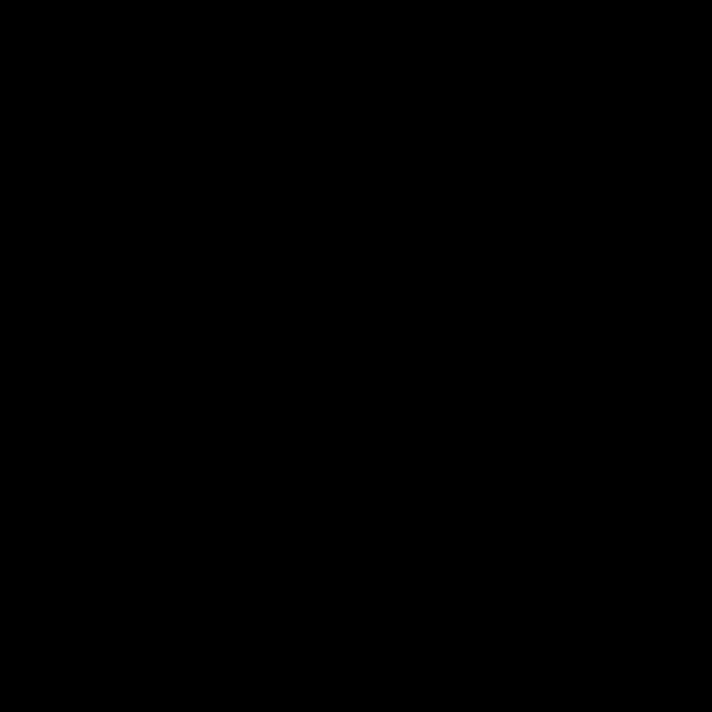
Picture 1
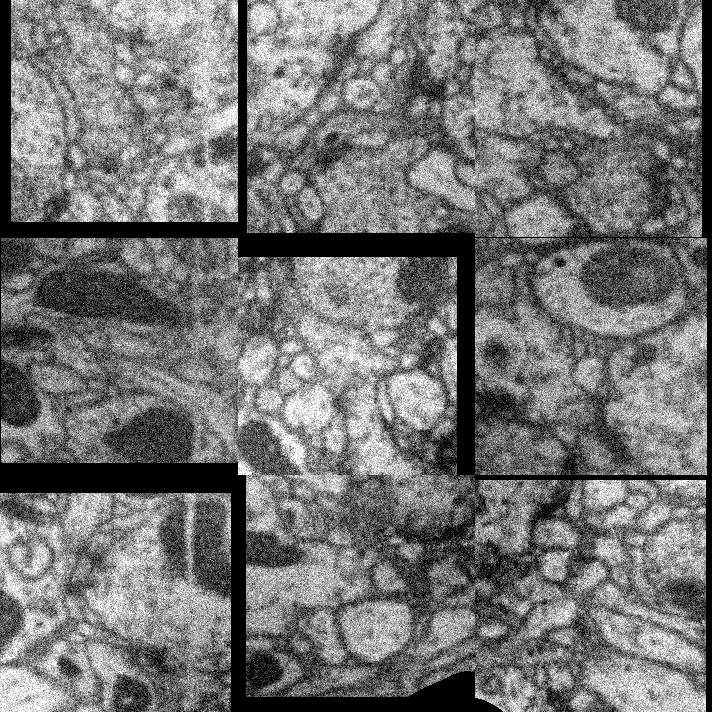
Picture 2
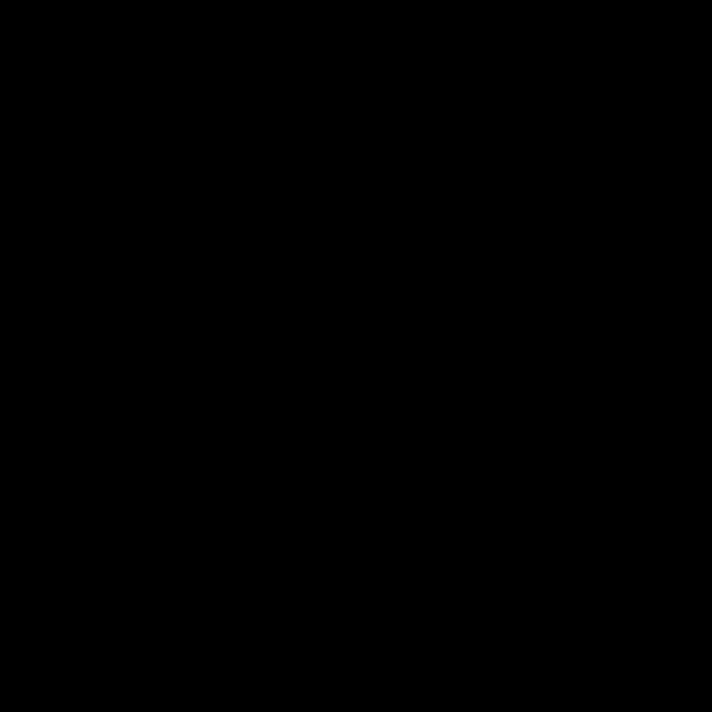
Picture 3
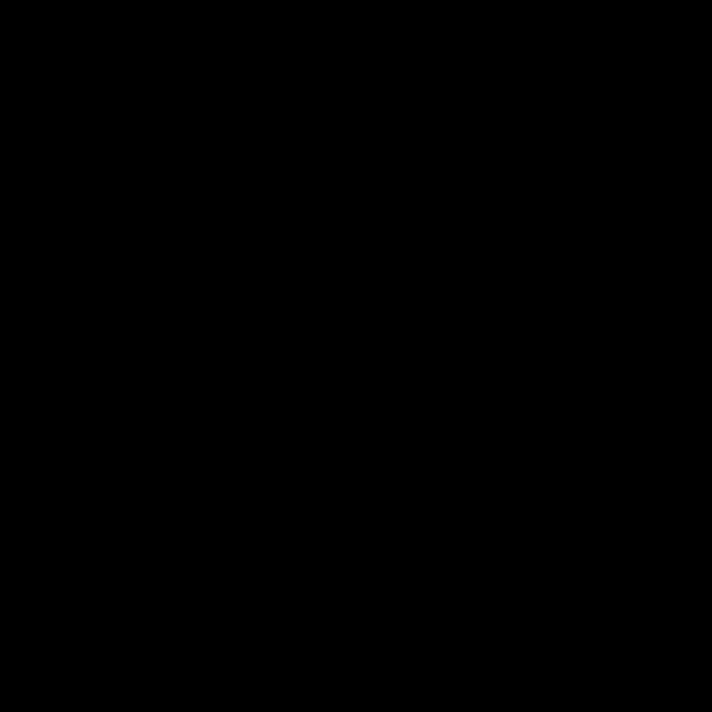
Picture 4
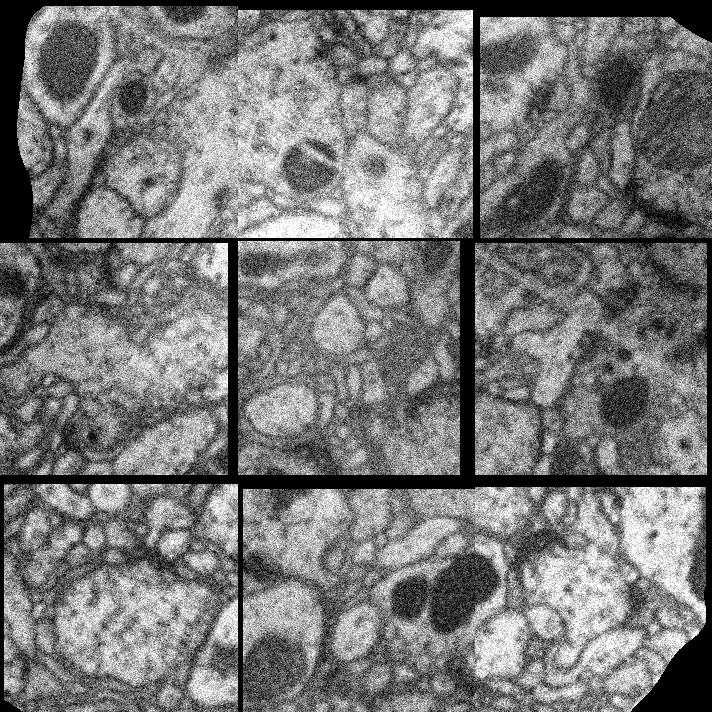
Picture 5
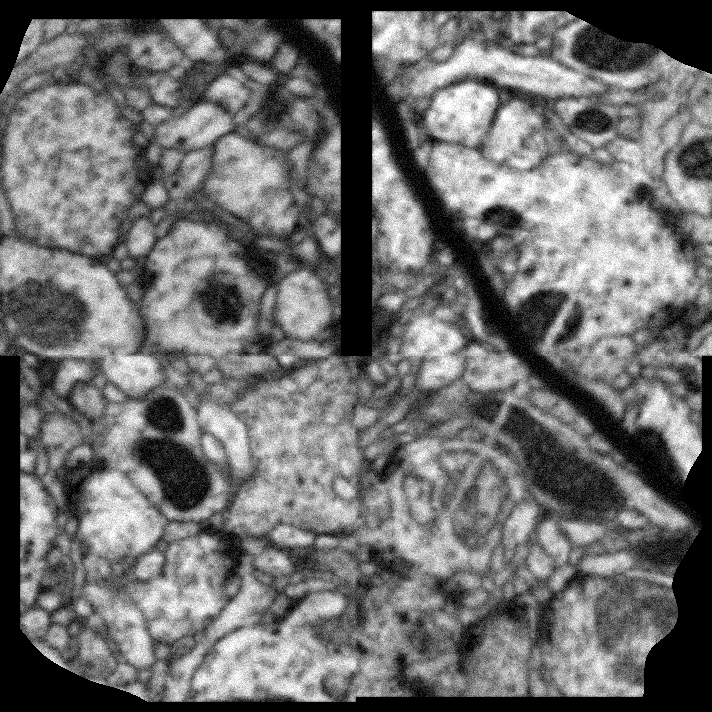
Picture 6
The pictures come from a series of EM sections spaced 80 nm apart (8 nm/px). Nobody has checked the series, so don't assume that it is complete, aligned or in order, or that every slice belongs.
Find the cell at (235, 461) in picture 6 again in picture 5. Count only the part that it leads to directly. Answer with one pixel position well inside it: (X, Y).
(417, 545)

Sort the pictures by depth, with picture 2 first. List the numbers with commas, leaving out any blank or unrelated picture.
2, 6, 5

